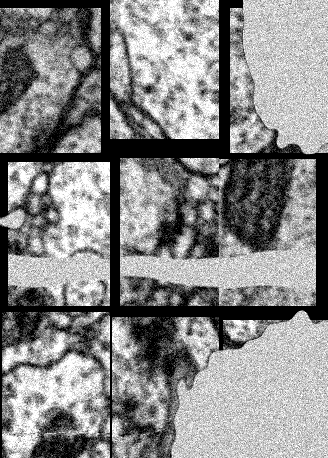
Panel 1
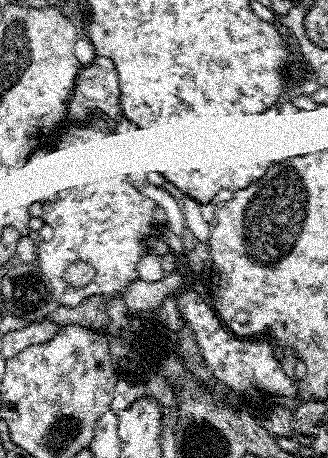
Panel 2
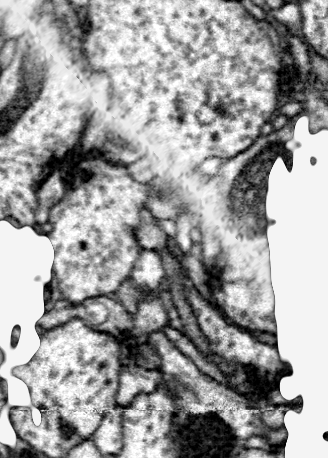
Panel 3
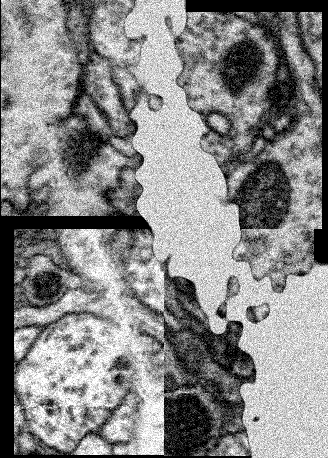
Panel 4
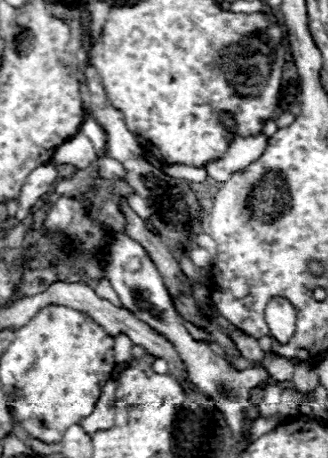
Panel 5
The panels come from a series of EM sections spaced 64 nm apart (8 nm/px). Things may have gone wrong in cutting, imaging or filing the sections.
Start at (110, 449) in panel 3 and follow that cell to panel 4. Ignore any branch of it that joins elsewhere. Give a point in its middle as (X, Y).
(118, 430)

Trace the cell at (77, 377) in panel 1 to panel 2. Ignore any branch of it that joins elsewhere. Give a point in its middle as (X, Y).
(53, 395)

